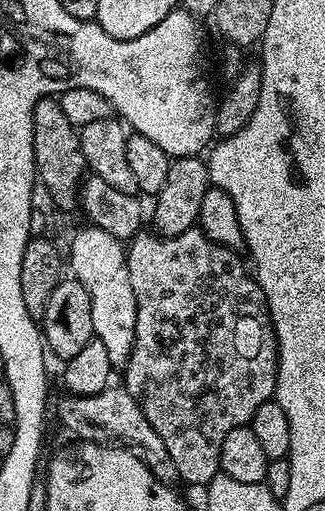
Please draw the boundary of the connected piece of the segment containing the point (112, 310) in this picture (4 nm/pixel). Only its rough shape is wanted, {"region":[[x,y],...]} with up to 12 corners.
{"region":[[96,227],[67,249],[93,336],[123,367],[135,343],[126,246]]}

